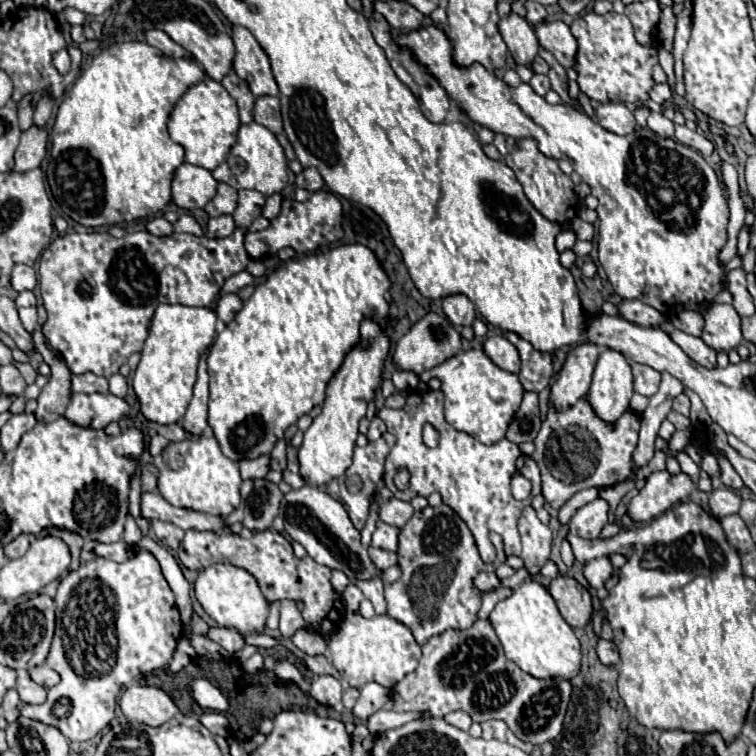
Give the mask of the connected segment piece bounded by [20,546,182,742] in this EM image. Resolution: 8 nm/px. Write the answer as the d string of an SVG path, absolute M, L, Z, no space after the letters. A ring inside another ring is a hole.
M138 546L132 548L134 556L126 562L94 558L90 562L82 562L78 570L68 572L68 576L60 580L54 598L56 602L54 636L62 636L62 640L52 640L52 648L46 658L46 664L60 674L60 682L48 690L48 700L44 704L40 706L24 704L20 710L20 714L26 718L56 726L66 738L74 742L92 740L100 730L104 730L114 718L116 696L120 694L122 686L128 684L138 674L146 674L168 666L172 662L176 644L182 636L182 620L176 606L176 598L166 578L162 576L156 556L148 550L140 550ZM60 698L70 700L66 716L54 716L54 708Z

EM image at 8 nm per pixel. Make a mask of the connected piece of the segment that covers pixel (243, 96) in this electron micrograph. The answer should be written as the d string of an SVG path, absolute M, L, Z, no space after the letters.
M230 72L224 80L222 80L222 86L228 90L228 94L238 102L238 110L240 110L240 120L244 124L252 122L252 108L254 108L254 96L248 88L248 84L238 78L234 72Z

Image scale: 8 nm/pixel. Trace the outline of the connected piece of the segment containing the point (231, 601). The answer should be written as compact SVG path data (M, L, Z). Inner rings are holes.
M212 564L210 568L204 568L196 578L196 598L206 610L210 618L218 622L222 628L236 628L240 634L244 632L260 632L266 624L268 616L268 602L262 596L256 580L252 574L248 574L242 568L236 568L232 564Z

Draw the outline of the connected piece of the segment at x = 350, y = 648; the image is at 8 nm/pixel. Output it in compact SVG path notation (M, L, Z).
M346 614L334 630L328 650L336 670L340 672L340 678L346 680L352 688L362 688L368 682L378 682L386 688L394 688L394 684L398 684L406 674L414 672L422 656L422 648L414 640L410 628L388 614L376 614L372 618Z

